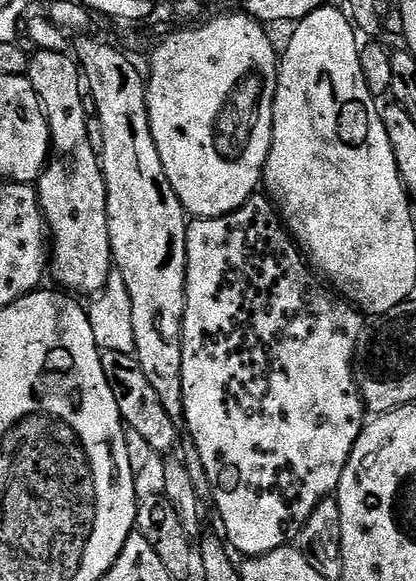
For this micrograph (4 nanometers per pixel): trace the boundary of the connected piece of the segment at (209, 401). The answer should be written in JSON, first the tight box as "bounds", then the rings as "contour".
{"bounds":[181,196,365,558],"contour":[[[253,196],[232,214],[220,218],[201,218],[188,225],[187,307],[183,313],[181,352],[183,415],[185,426],[191,429],[190,439],[194,442],[201,456],[201,464],[205,464],[205,472],[211,481],[215,506],[219,509],[219,518],[223,521],[224,528],[227,529],[226,541],[236,555],[258,558],[261,554],[268,554],[277,548],[294,543],[302,535],[303,526],[319,502],[332,497],[338,491],[339,481],[345,472],[349,456],[365,425],[365,407],[355,383],[353,365],[355,347],[358,346],[365,330],[365,322],[363,326],[362,320],[364,321],[360,311],[352,303],[316,277],[295,239],[283,225],[278,210],[266,197]]]}

